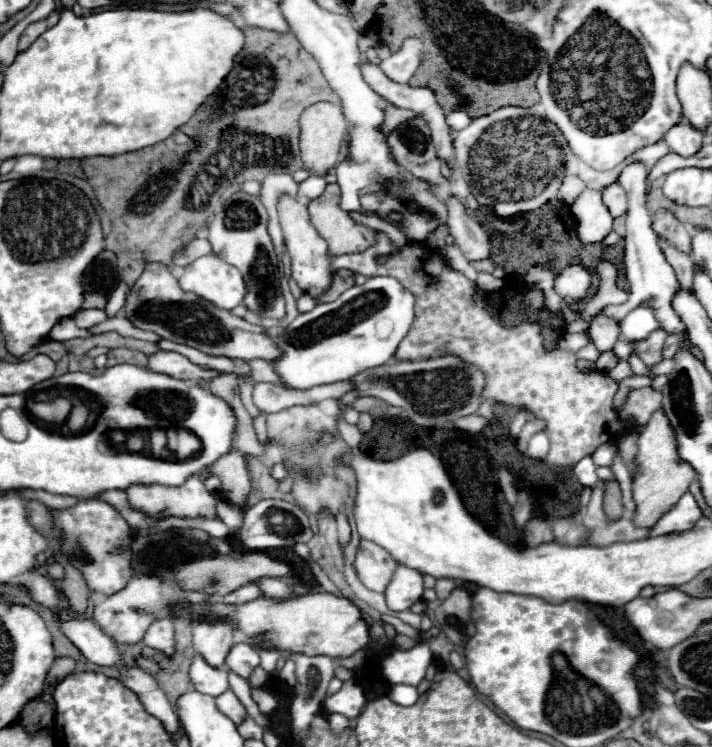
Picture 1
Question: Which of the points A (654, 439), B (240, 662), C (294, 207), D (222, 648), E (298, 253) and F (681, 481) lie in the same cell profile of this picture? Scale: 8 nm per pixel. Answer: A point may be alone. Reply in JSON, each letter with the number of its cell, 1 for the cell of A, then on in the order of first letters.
{"A":1,"B":2,"C":3,"D":4,"E":3,"F":1}

